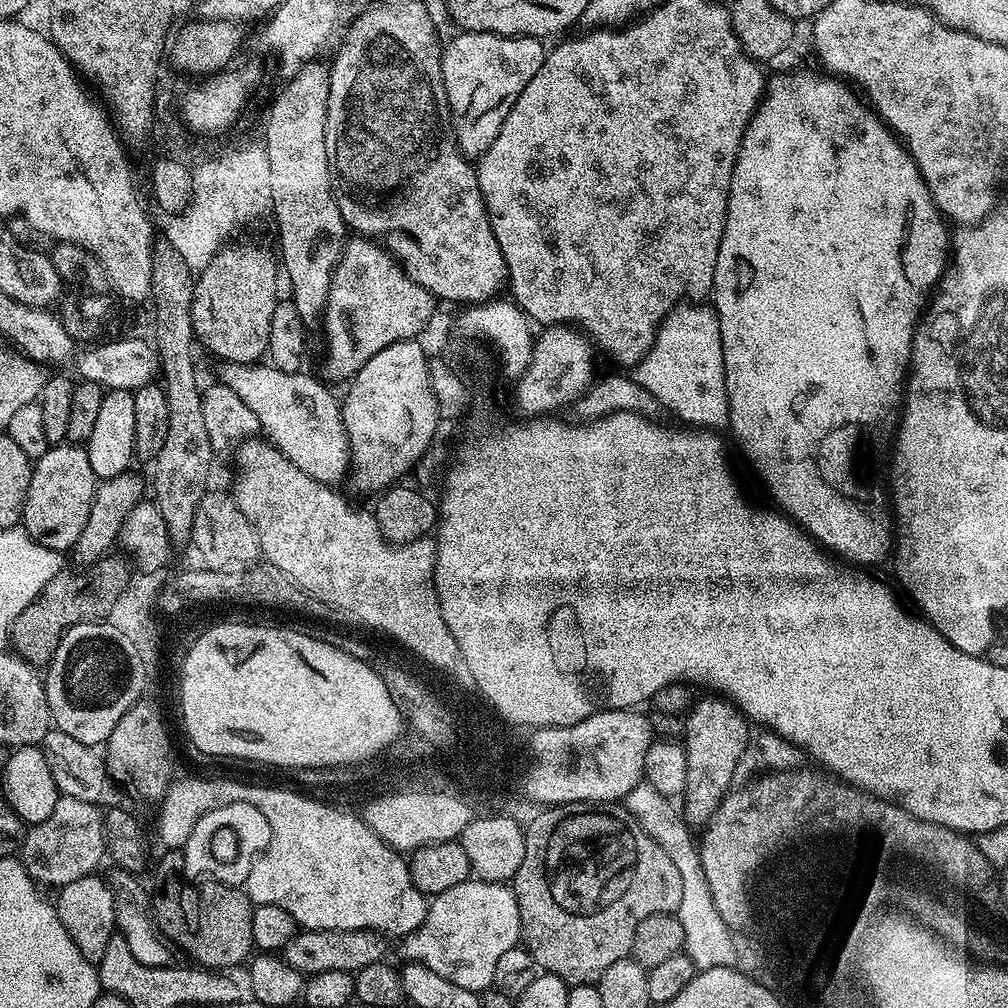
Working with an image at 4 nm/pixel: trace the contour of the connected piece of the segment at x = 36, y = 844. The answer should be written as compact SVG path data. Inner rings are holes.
M60 795L50 818L31 825L25 831L18 856L32 879L42 884L63 886L83 876L93 875L100 859L106 856L104 812L82 798Z

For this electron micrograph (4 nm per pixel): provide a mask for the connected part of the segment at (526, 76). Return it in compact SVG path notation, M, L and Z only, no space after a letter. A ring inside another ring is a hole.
M461 31L443 45L440 53L442 78L448 99L456 147L468 158L479 157L498 138L510 106L526 90L526 82L538 74L546 55L535 36L499 36L493 32Z

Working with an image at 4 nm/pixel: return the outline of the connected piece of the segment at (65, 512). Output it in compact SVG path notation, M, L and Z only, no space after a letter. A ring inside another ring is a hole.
M61 442L49 447L42 458L32 465L30 486L24 499L22 526L42 546L61 554L75 549L78 538L90 518L90 506L96 499L98 478L90 466L90 458L83 447Z

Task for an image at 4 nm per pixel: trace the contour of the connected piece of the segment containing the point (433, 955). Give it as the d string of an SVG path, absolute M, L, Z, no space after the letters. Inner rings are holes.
M469 878L464 883L446 890L442 895L431 897L422 926L403 937L403 959L413 964L424 964L434 970L434 974L442 974L442 978L454 982L454 986L462 986L480 994L485 988L493 987L494 966L498 966L498 958L502 958L506 950L517 947L521 940L518 902L511 887L504 882L485 882Z

